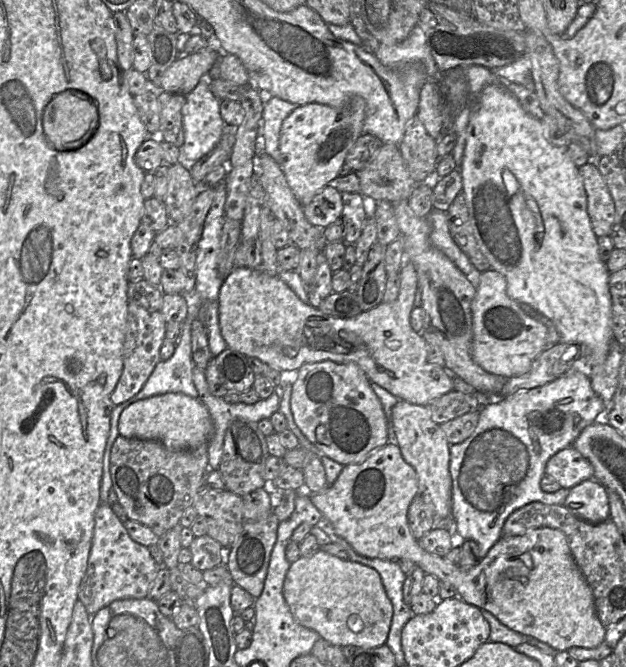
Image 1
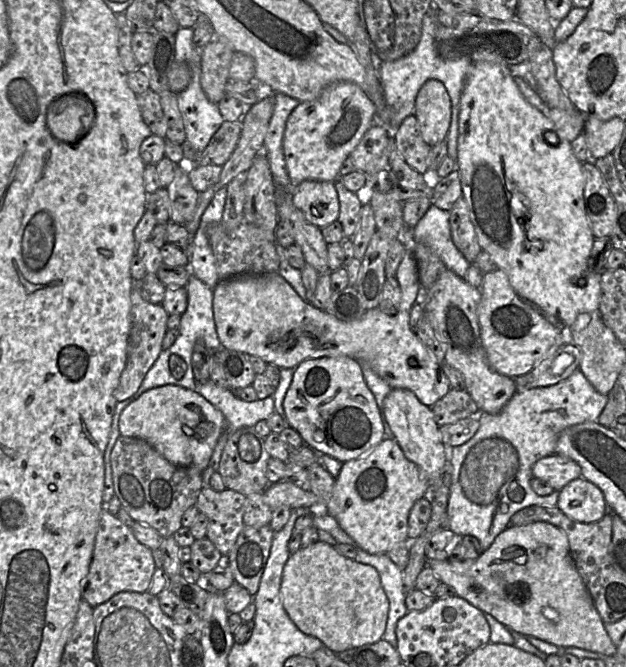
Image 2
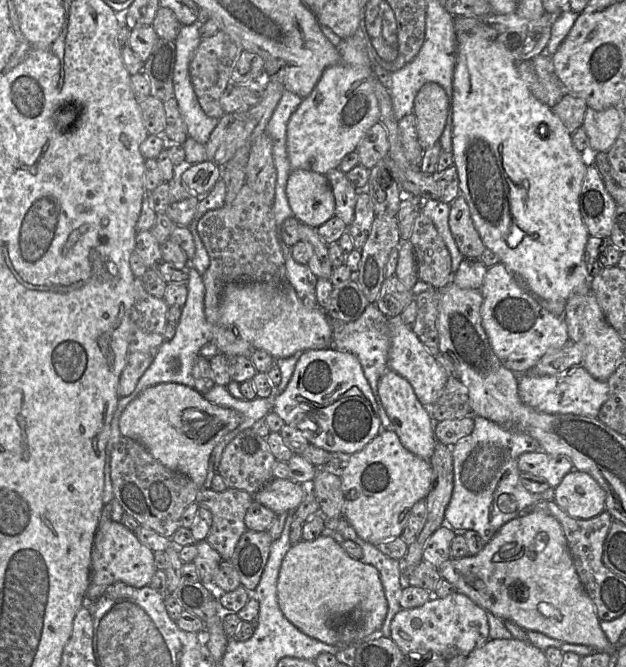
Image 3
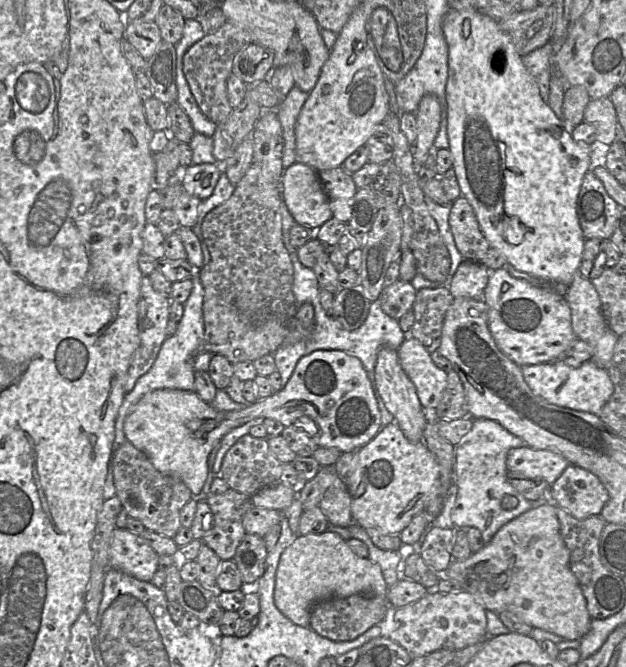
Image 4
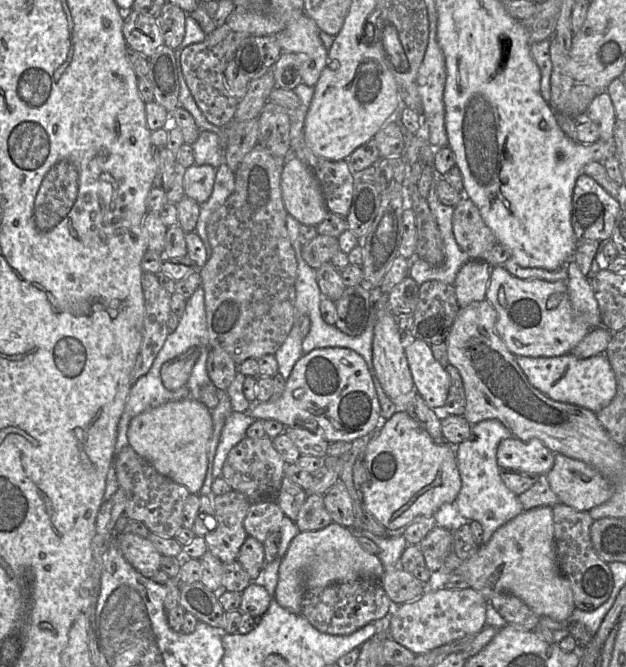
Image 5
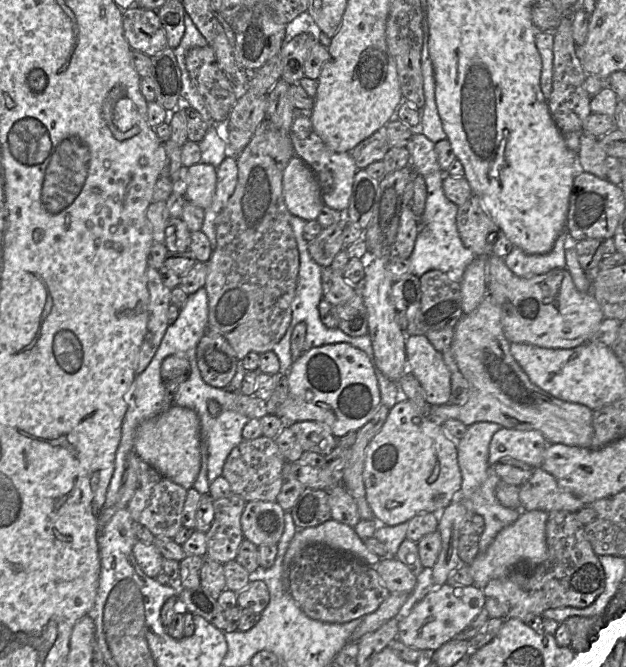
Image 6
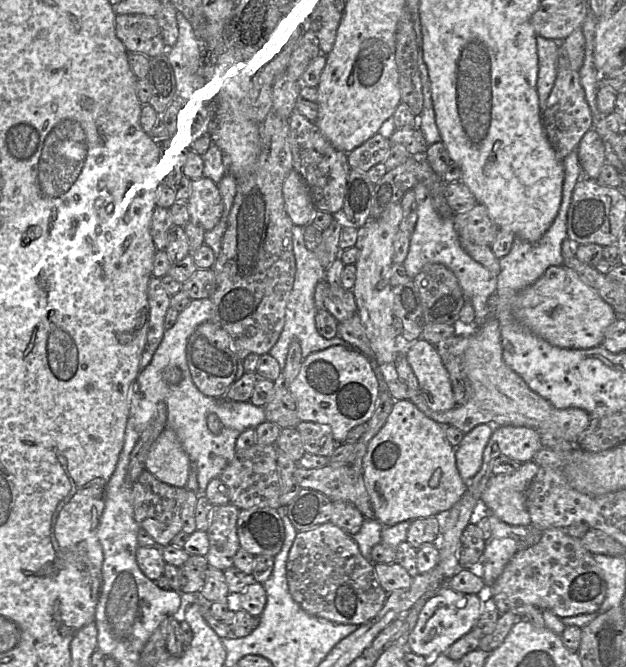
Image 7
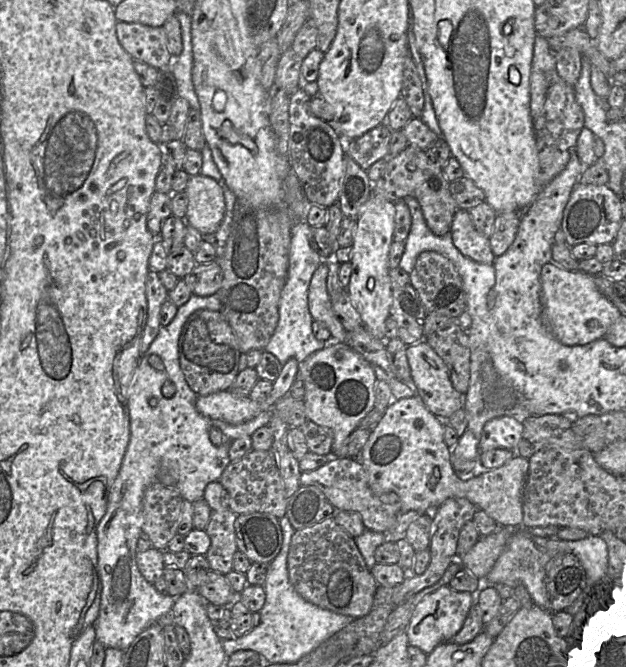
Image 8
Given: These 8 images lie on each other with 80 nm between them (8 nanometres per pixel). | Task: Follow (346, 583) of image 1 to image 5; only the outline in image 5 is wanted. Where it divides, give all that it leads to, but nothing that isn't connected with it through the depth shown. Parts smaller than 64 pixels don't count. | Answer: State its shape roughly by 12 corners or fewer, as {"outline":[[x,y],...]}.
{"outline":[[347,527],[299,531],[279,566],[275,598],[300,615],[305,589],[384,567]]}

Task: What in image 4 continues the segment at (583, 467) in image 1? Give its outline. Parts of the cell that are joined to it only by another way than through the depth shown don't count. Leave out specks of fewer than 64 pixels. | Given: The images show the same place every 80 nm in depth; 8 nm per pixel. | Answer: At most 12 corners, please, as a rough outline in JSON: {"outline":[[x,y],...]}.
{"outline":[[525,445],[509,450],[508,470],[551,486],[570,463]]}

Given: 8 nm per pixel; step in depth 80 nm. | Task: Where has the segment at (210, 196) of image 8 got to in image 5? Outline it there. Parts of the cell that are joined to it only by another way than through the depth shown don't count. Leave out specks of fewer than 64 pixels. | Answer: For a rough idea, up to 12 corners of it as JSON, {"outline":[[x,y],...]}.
{"outline":[[216,168],[182,169],[185,196],[199,204],[212,194]]}

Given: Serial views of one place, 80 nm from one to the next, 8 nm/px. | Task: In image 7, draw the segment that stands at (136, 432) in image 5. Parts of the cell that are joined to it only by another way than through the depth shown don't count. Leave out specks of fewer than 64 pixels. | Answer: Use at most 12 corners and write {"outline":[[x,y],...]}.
{"outline":[[165,428],[150,447],[145,470],[185,488],[190,458]]}

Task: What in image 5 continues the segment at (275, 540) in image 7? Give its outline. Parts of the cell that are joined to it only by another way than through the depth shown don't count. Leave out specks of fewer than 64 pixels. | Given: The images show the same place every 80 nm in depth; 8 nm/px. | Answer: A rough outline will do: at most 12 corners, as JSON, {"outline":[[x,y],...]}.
{"outline":[[274,499],[252,501],[243,526],[263,543],[284,513]]}

